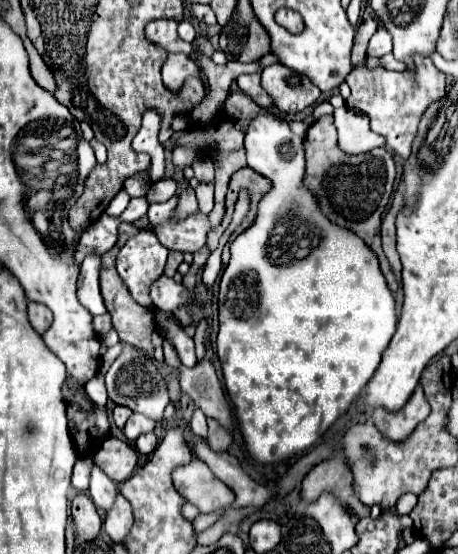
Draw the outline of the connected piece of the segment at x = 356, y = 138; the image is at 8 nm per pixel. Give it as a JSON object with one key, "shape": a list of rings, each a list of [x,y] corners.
{"shape":[[[341,107],[335,109],[333,117],[335,117],[335,127],[339,131],[339,147],[345,153],[359,155],[385,145],[385,139],[371,131],[369,121],[363,113],[349,107]]]}

